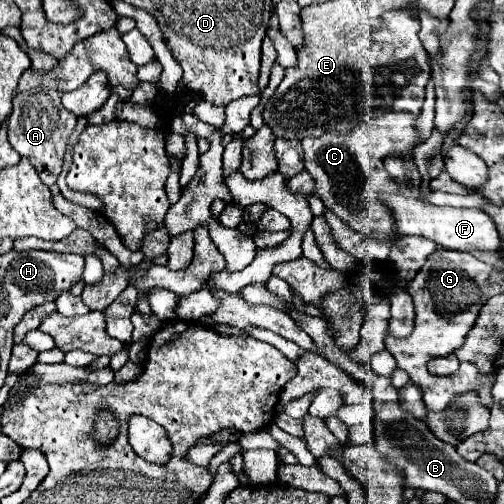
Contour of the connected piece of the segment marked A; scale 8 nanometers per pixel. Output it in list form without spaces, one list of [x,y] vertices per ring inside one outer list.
[[[29,89],[13,99],[13,111],[9,115],[9,141],[13,149],[31,161],[45,185],[53,185],[61,173],[63,153],[67,147],[67,137],[73,133],[77,117],[61,105],[61,95],[55,89]]]

